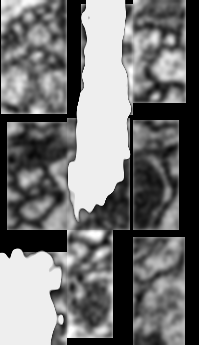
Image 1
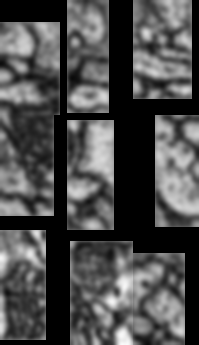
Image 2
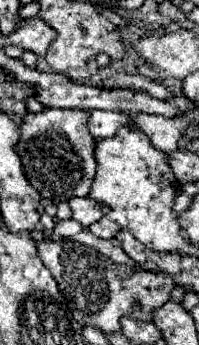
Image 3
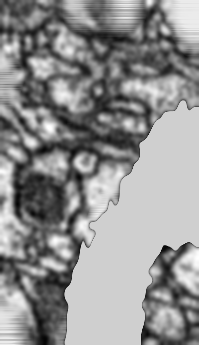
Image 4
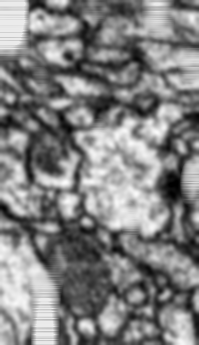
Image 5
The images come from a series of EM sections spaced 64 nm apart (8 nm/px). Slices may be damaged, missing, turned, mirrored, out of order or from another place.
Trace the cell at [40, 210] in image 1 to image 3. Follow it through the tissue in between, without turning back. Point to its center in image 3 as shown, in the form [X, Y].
[188, 167]

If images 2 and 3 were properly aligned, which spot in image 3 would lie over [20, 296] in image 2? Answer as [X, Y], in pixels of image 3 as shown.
[33, 323]

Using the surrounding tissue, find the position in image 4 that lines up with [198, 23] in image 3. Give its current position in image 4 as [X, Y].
[198, 69]

